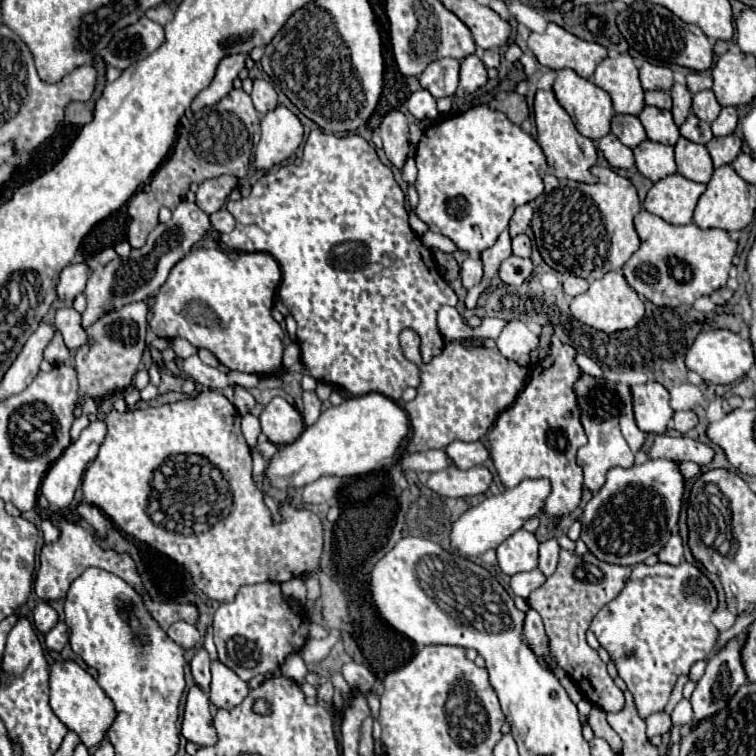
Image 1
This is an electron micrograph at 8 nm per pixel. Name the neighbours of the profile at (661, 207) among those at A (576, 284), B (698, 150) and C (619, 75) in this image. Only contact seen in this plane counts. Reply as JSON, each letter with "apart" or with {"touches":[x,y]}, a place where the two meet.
{"A":"apart","B":{"touches":[690,179]},"C":"apart"}

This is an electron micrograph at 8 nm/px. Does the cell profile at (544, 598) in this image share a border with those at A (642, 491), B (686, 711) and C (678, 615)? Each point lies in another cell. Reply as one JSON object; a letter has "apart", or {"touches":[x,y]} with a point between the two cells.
{"A":{"touches":[607,561]},"B":"apart","C":{"touches":[611,599]}}

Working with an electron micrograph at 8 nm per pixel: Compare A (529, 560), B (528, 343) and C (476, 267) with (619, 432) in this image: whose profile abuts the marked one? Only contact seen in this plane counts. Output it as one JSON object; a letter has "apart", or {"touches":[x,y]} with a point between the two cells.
{"A":"apart","B":"apart","C":"apart"}

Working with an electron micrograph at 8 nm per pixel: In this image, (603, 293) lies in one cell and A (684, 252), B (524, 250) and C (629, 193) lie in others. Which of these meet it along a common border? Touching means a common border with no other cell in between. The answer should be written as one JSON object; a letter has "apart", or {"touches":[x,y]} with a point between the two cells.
{"A":{"touches":[632,287]},"B":"apart","C":{"touches":[606,273]}}

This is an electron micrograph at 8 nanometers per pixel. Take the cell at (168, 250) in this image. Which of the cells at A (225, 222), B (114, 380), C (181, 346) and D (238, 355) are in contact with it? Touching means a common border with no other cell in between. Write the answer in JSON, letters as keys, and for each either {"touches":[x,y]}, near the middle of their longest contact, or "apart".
{"A":{"touches":[209,222]},"B":{"touches":[114,310]},"C":"apart","D":{"touches":[172,269]}}

